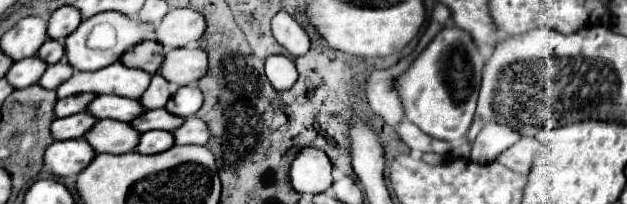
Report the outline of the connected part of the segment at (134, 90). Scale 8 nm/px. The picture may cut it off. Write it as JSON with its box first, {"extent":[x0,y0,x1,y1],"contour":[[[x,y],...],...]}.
{"extent":[56,63,150,99],"contour":[[[114,63],[110,67],[74,75],[56,89],[58,99],[80,95],[80,93],[94,93],[94,95],[120,95],[130,99],[140,99],[150,83],[150,75],[142,69],[130,69],[122,63]]]}

